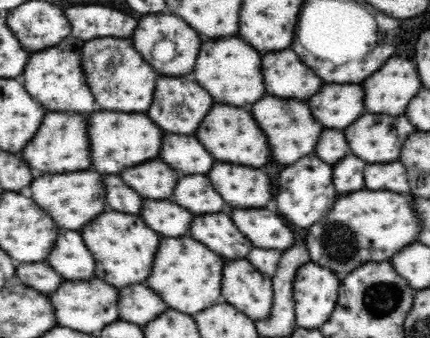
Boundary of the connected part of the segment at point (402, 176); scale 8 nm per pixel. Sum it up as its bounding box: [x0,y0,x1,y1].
[365,163,410,195]

